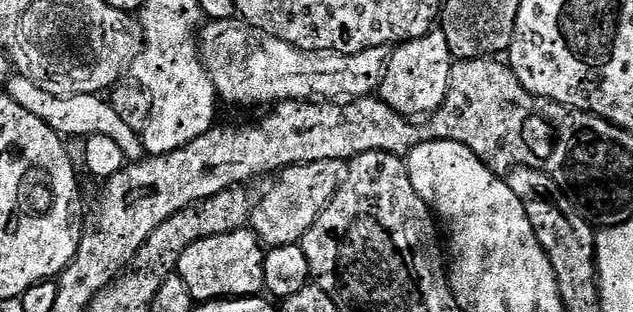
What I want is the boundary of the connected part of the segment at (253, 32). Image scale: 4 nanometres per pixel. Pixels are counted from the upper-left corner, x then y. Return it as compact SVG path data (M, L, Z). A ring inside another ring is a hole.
M233 19L231 21L208 21L205 29L198 33L200 56L203 57L203 64L208 69L209 77L213 80L214 87L221 102L229 101L232 105L268 105L275 106L281 101L323 101L325 103L343 103L358 97L373 96L379 90L384 72L388 67L389 50L385 47L374 47L361 53L331 53L330 51L306 51L262 31L258 27L249 25L243 19Z

